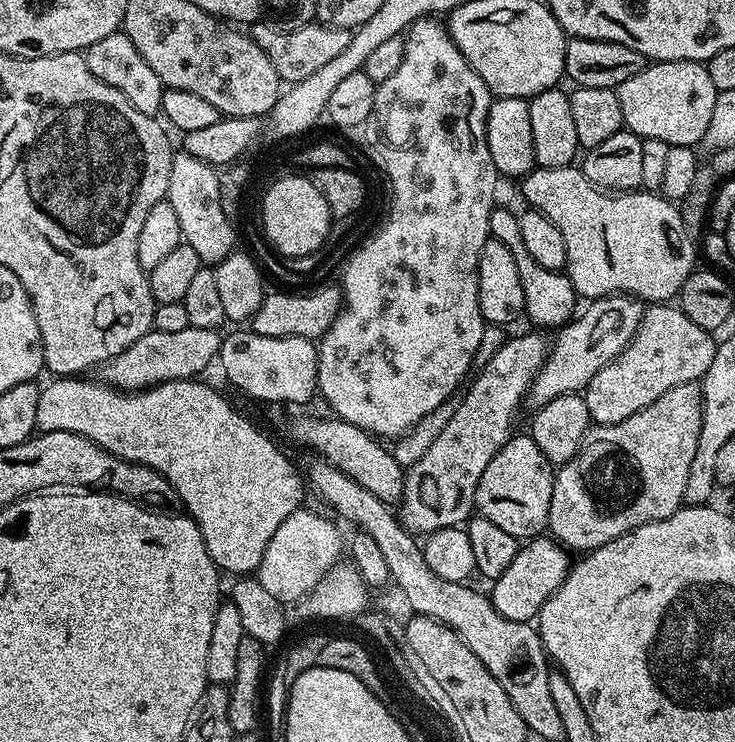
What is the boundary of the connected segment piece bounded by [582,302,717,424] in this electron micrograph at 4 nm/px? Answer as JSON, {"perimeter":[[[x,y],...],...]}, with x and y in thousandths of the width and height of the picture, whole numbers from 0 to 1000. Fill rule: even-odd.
{"perimeter":[[[909,407],[888,408],[878,414],[868,445],[846,477],[803,509],[792,530],[797,553],[803,553],[811,571],[846,569],[857,563],[857,558],[868,558],[868,553],[901,536],[906,526],[956,513],[961,499],[966,499],[966,488],[971,488],[974,465],[970,449],[950,439],[950,434],[939,434],[922,412]]]}

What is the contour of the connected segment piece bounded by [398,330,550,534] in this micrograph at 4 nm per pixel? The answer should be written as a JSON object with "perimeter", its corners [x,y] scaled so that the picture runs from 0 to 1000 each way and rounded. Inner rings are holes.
{"perimeter":[[[722,446],[698,458],[697,454],[687,457],[686,465],[652,492],[653,503],[650,496],[630,524],[631,540],[616,549],[612,569],[601,574],[601,585],[596,585],[585,606],[551,635],[550,670],[541,681],[541,699],[556,717],[581,720],[619,712],[644,694],[650,650],[661,628],[667,628],[667,617],[672,617],[699,586],[697,570],[707,549],[714,549],[718,528],[746,487],[747,454],[740,454],[744,451],[739,446]]]}

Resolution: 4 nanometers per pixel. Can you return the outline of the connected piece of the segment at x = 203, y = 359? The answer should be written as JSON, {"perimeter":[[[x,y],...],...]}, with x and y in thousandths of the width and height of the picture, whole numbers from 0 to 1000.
{"perimeter":[[[254,442],[233,450],[220,450],[211,445],[199,449],[182,466],[171,466],[166,477],[156,485],[140,492],[140,511],[146,516],[171,528],[189,528],[197,523],[208,523],[211,518],[233,512],[260,512],[271,508],[299,478],[301,449],[295,443],[275,445]]]}

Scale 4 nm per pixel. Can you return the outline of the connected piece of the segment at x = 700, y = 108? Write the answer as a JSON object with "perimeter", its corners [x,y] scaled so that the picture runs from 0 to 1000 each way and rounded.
{"perimeter":[[[901,81],[883,85],[863,105],[852,105],[838,120],[841,137],[846,137],[846,159],[849,173],[861,178],[872,189],[895,186],[895,191],[906,191],[910,197],[951,195],[966,170],[966,154],[971,154],[971,137],[976,121],[971,111],[966,111],[966,100],[956,85],[946,81]]]}

